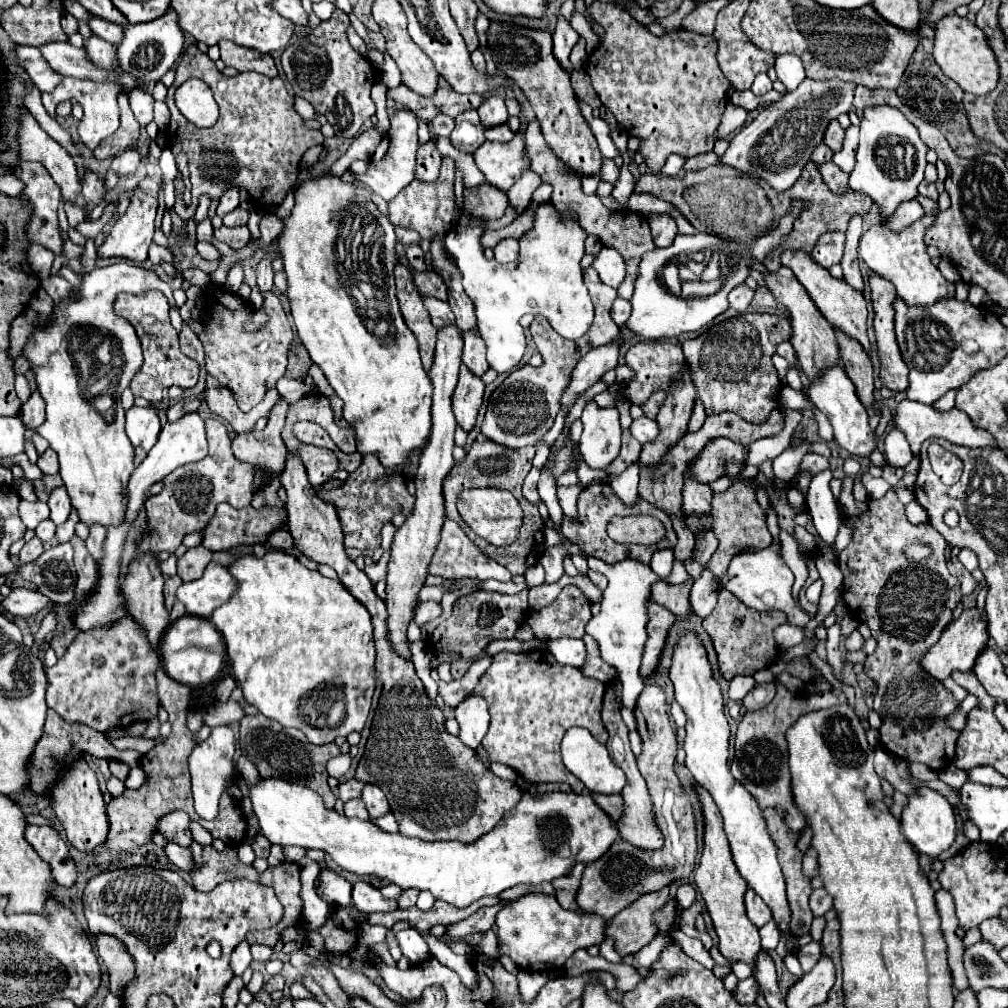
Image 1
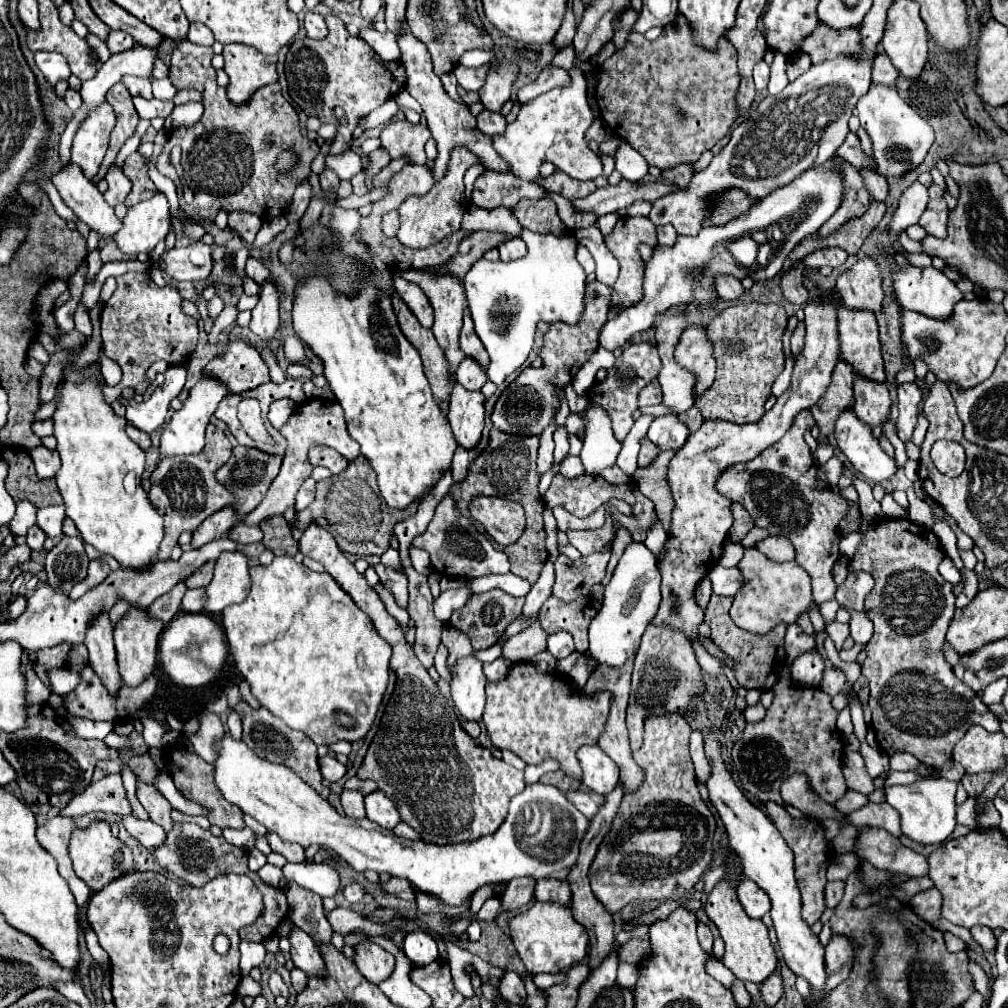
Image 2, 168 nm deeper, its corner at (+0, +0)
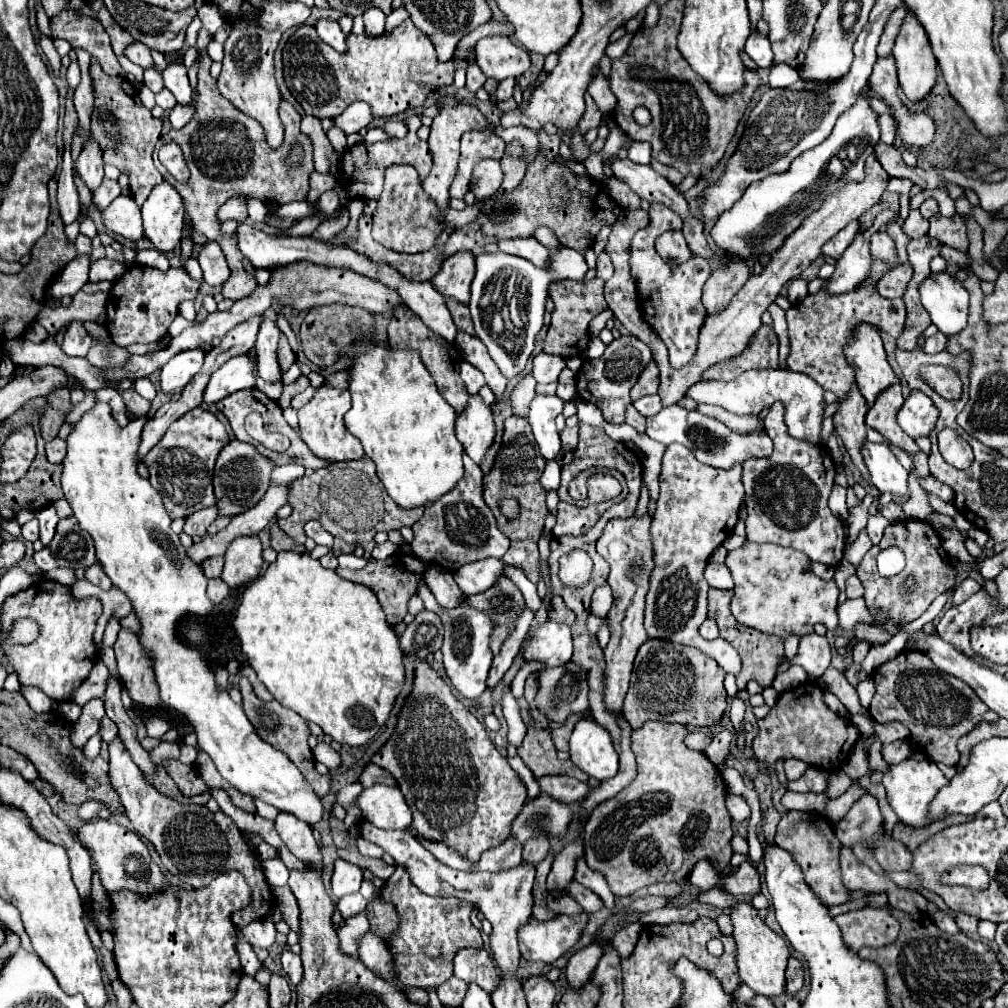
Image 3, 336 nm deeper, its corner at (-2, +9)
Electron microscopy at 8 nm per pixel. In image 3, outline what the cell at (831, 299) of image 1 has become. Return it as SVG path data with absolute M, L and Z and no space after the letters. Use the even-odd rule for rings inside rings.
M871 324L855 326L851 342L843 348L847 362L855 368L855 382L865 396L867 404L873 404L877 394L891 384L897 384L899 378L891 370L879 328Z

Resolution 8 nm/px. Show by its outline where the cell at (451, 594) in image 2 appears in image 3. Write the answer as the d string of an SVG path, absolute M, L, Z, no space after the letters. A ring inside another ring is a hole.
M485 558L467 566L461 566L453 572L453 578L465 596L479 594L481 590L491 588L503 572L505 562L497 558Z

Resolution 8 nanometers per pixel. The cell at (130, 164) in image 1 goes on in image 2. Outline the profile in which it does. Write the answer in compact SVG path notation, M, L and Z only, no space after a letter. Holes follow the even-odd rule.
M113 164L106 174L105 179L108 183L108 189L103 193L105 201L111 207L115 207L117 203L123 203L129 191L131 191L131 182L123 174L122 169Z

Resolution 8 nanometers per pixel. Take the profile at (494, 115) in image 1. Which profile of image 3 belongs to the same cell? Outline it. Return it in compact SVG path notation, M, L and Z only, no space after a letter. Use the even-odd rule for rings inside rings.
M507 36L483 38L475 46L477 66L483 70L487 78L505 80L519 78L531 68L531 60L527 50L511 42Z

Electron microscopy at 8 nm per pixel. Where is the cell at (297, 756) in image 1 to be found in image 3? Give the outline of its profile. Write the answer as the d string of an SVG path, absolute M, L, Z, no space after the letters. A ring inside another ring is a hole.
M239 678L239 690L241 690L241 696L243 696L243 710L249 718L249 722L255 726L255 732L259 734L259 738L263 738L265 742L269 742L271 746L275 746L277 750L285 752L293 762L295 766L305 774L305 778L309 780L309 784L313 786L315 794L319 798L325 798L331 790L331 776L321 776L317 770L315 770L315 756L307 744L307 738L311 736L311 730L307 726L307 720L301 718L297 712L281 706L277 700L271 700L271 702L261 702L255 694L253 694L253 688L249 684L247 678Z

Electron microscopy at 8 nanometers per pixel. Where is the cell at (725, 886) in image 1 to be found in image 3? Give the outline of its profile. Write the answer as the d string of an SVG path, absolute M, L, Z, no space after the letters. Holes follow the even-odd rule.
M735 902L729 906L729 916L733 922L733 938L735 938L735 962L739 968L739 978L755 992L763 996L779 996L785 986L785 966L789 958L789 948L777 932L773 932L749 902Z

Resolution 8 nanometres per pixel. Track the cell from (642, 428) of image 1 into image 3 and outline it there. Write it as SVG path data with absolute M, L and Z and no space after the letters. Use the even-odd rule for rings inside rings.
M679 404L663 408L659 414L647 418L647 436L653 440L669 446L673 442L687 446L699 462L705 462L715 468L729 468L735 462L745 462L753 456L769 456L773 450L773 442L767 434L751 434L751 436L741 436L731 432L725 424L721 424L715 418L703 416L697 410L687 410L681 408Z

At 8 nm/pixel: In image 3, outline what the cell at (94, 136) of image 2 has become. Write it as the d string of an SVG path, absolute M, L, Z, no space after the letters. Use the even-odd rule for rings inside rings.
M89 138L89 142L79 154L79 160L73 166L83 178L83 182L89 186L89 190L97 190L103 180L103 150L99 142Z

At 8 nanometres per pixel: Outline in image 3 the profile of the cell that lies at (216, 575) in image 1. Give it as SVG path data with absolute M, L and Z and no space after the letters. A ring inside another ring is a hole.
M257 536L235 538L225 552L225 568L221 580L229 588L239 588L245 582L255 580L263 568L263 548Z

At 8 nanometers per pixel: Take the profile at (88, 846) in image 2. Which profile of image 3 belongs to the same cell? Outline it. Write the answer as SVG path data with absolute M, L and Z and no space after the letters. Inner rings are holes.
M97 818L93 822L83 824L77 832L77 838L91 854L93 872L99 874L101 884L107 892L117 892L117 890L127 888L139 894L147 894L147 892L163 890L167 886L167 880L163 872L159 870L159 866L151 860L145 842L137 834L133 834L129 828Z

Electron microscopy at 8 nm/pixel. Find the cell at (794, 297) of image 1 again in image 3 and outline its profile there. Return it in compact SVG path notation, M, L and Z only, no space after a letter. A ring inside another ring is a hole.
M853 382L849 394L840 401L839 409L833 414L833 423L853 463L861 470L863 478L869 480L869 472L863 464L860 452L861 444L865 442L865 434L867 434L865 414L867 414L867 402L861 396L857 384Z

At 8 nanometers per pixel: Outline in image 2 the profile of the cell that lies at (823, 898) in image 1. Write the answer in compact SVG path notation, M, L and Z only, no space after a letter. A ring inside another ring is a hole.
M829 881L827 883L827 889L825 889L825 903L827 907L837 907L841 897L843 897L843 891L845 891L845 881Z

